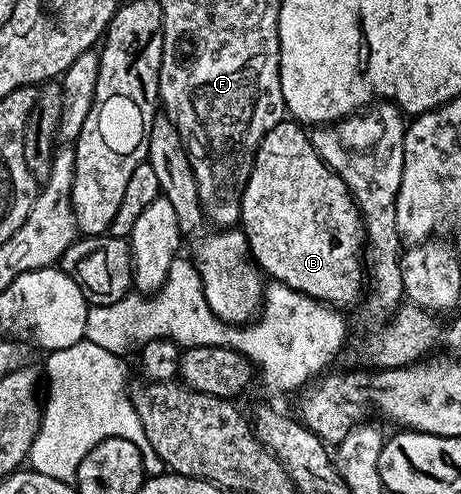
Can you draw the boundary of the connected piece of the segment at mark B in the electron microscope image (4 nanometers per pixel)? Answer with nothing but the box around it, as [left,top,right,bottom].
[240,121,364,309]

